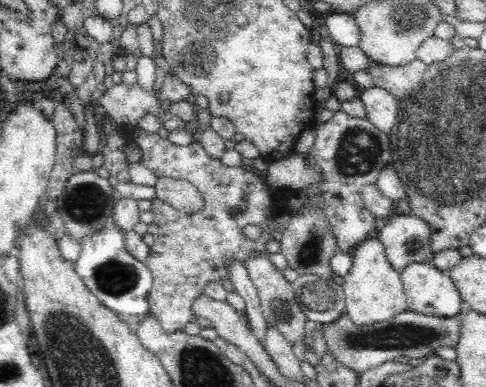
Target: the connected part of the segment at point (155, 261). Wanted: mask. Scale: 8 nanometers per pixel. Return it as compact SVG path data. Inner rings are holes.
M135 128L133 139L141 149L140 162L150 169L157 177L167 176L175 179L184 179L190 181L199 192L203 201L203 207L194 213L187 214L180 212L165 204L156 197L152 199L152 209L154 220L159 226L157 238L154 244L146 251L142 259L143 265L152 277L152 288L148 295L148 304L150 313L161 324L163 333L169 337L177 333L184 333L183 327L189 323L192 317L190 309L195 306L199 298L203 295L204 285L208 281L221 279L226 276L225 266L223 265L223 256L225 254L235 254L242 262L242 255L247 248L259 250L268 253L265 250L265 244L271 238L269 230L264 222L265 213L269 205L273 203L273 189L269 187L261 178L261 174L255 172L252 168L243 166L227 166L220 162L220 158L213 158L209 155L200 142L191 142L189 145L175 147L168 138L161 138L156 133L150 133L143 129ZM245 227L257 227L259 237L250 239L245 235Z

